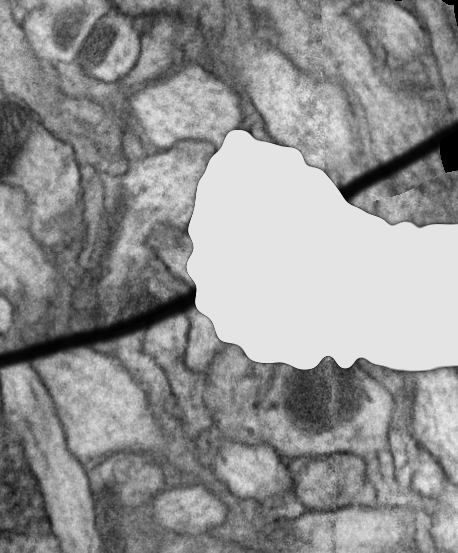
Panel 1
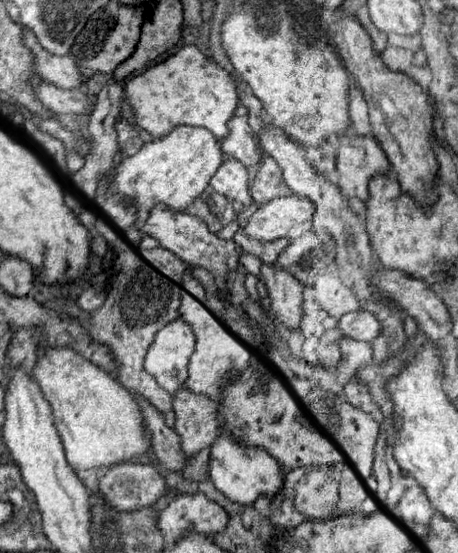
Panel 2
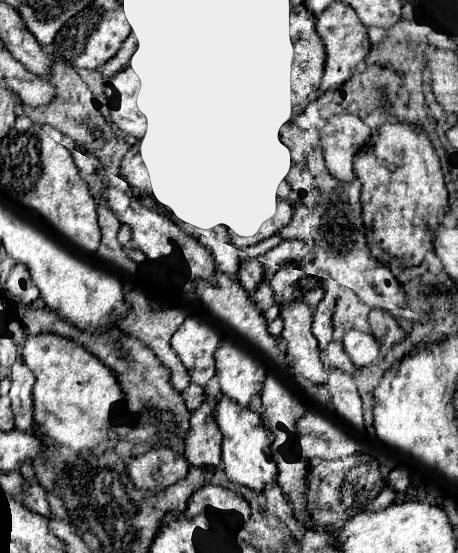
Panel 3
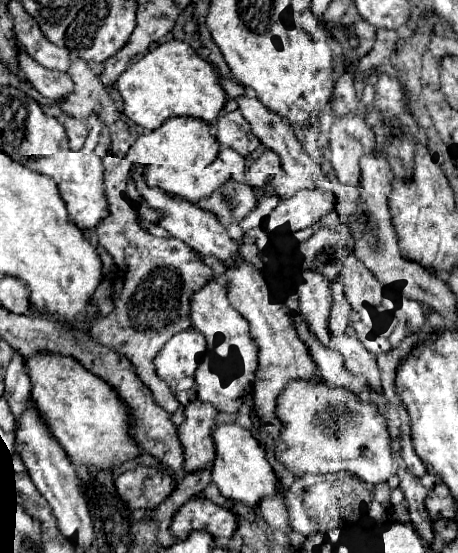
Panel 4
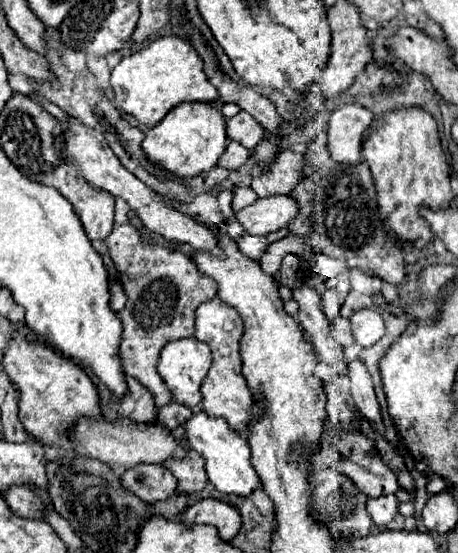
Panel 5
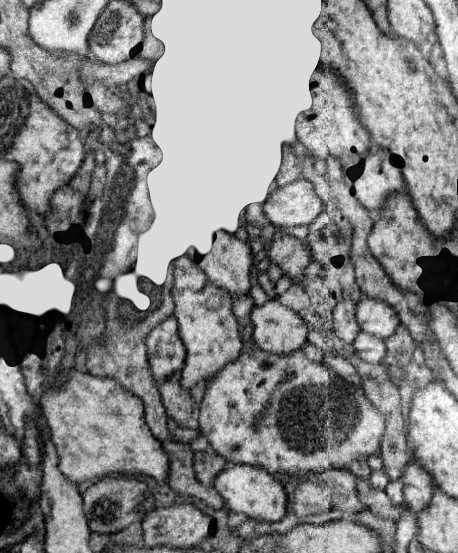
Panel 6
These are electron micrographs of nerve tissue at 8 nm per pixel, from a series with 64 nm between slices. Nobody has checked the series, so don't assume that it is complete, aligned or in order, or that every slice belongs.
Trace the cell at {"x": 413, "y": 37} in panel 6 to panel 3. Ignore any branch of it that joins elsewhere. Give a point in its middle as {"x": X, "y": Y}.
{"x": 375, "y": 6}

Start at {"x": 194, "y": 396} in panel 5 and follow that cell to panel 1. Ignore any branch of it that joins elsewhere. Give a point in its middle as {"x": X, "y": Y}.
{"x": 167, "y": 339}

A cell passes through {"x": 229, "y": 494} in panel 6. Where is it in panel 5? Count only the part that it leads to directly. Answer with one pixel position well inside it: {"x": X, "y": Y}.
{"x": 227, "y": 454}

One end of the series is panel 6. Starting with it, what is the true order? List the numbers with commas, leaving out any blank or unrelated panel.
6, 1, 2, 4, 3, 5

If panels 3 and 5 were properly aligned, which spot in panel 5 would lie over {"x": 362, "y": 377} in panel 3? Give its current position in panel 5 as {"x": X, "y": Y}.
{"x": 374, "y": 353}

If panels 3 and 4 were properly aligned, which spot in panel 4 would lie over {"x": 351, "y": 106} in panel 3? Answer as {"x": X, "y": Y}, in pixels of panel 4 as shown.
{"x": 355, "y": 103}

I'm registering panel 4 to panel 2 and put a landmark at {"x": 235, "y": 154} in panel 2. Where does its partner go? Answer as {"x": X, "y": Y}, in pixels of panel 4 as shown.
{"x": 229, "y": 146}

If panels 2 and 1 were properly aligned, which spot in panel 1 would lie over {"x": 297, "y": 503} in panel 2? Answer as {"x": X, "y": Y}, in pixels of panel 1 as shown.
{"x": 299, "y": 494}

